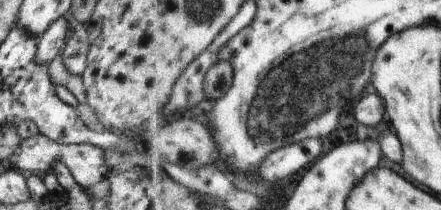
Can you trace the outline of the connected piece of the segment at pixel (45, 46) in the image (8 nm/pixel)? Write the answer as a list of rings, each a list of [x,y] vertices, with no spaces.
[[[69,17],[58,18],[50,24],[48,30],[38,38],[38,50],[36,51],[36,62],[38,64],[50,64],[58,52],[65,47],[70,33],[71,22]]]

